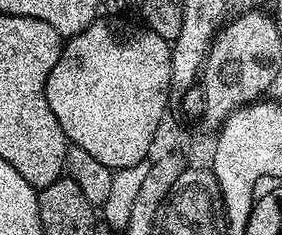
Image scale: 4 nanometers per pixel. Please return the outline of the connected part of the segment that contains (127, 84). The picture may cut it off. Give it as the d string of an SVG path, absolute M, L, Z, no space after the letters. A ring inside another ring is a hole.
M96 18L95 22L89 24L81 33L70 36L64 42L61 57L57 57L57 65L53 65L53 73L49 73L47 84L45 85L45 97L49 101L49 109L53 109L53 117L57 117L57 125L65 133L68 144L73 147L85 149L85 153L97 157L101 165L118 169L121 167L132 167L138 163L144 162L148 158L148 151L154 134L157 131L157 125L161 123L161 115L167 109L167 94L170 91L170 69L171 69L171 49L172 44L166 39L162 39L157 33L153 33L145 25L134 27L131 23L126 23L123 19L103 19Z

